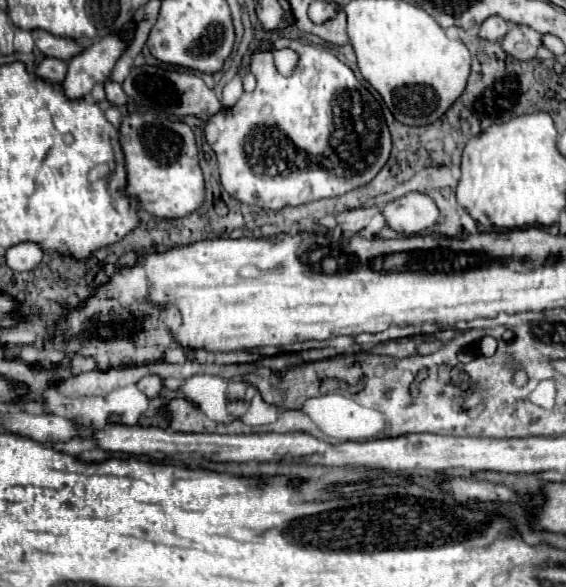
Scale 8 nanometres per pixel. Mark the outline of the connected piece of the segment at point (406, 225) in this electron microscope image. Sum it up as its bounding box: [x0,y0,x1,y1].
[383,192,439,234]

